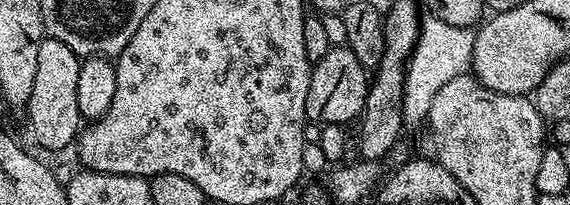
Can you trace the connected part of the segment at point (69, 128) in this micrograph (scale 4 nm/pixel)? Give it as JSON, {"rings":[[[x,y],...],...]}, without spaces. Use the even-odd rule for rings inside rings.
{"rings":[[[45,36],[38,47],[38,67],[34,67],[34,91],[26,106],[28,125],[44,149],[64,149],[77,140],[82,129],[78,111],[78,71],[81,58],[66,43]],[[81,124],[81,125],[80,125]]]}

